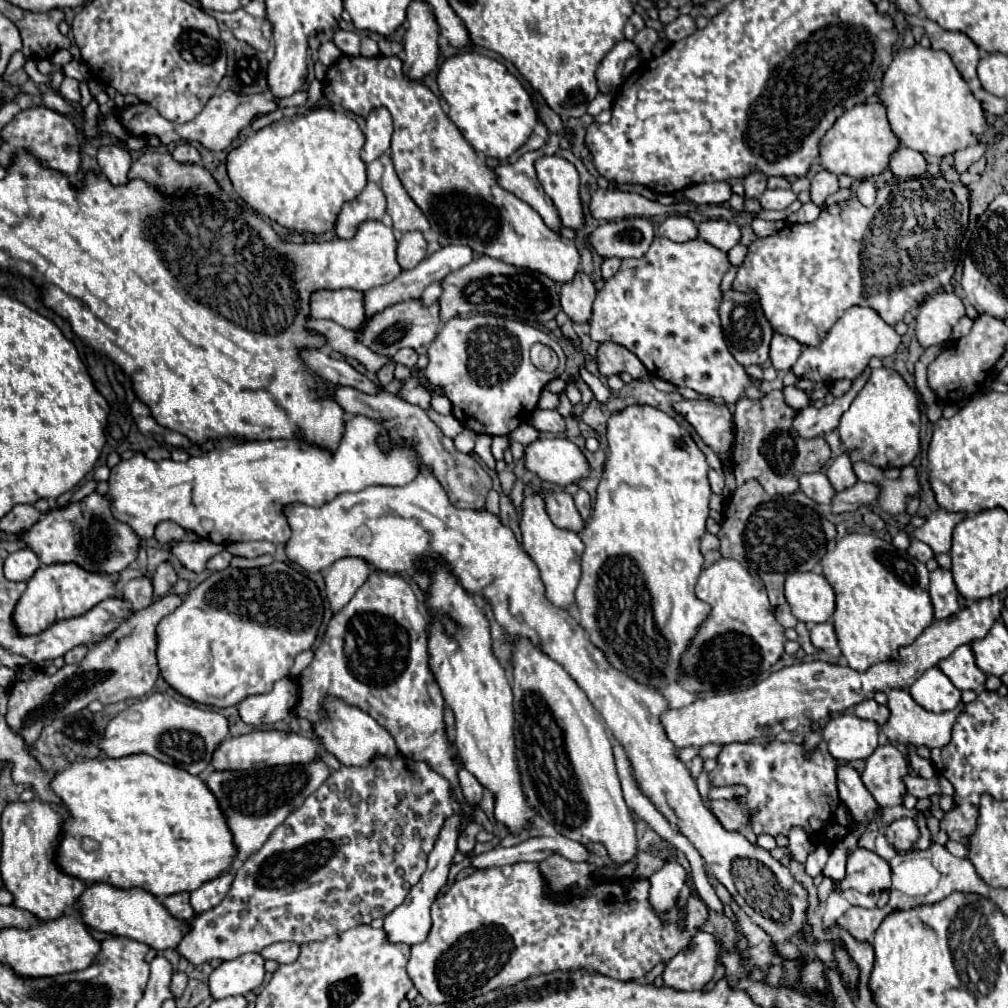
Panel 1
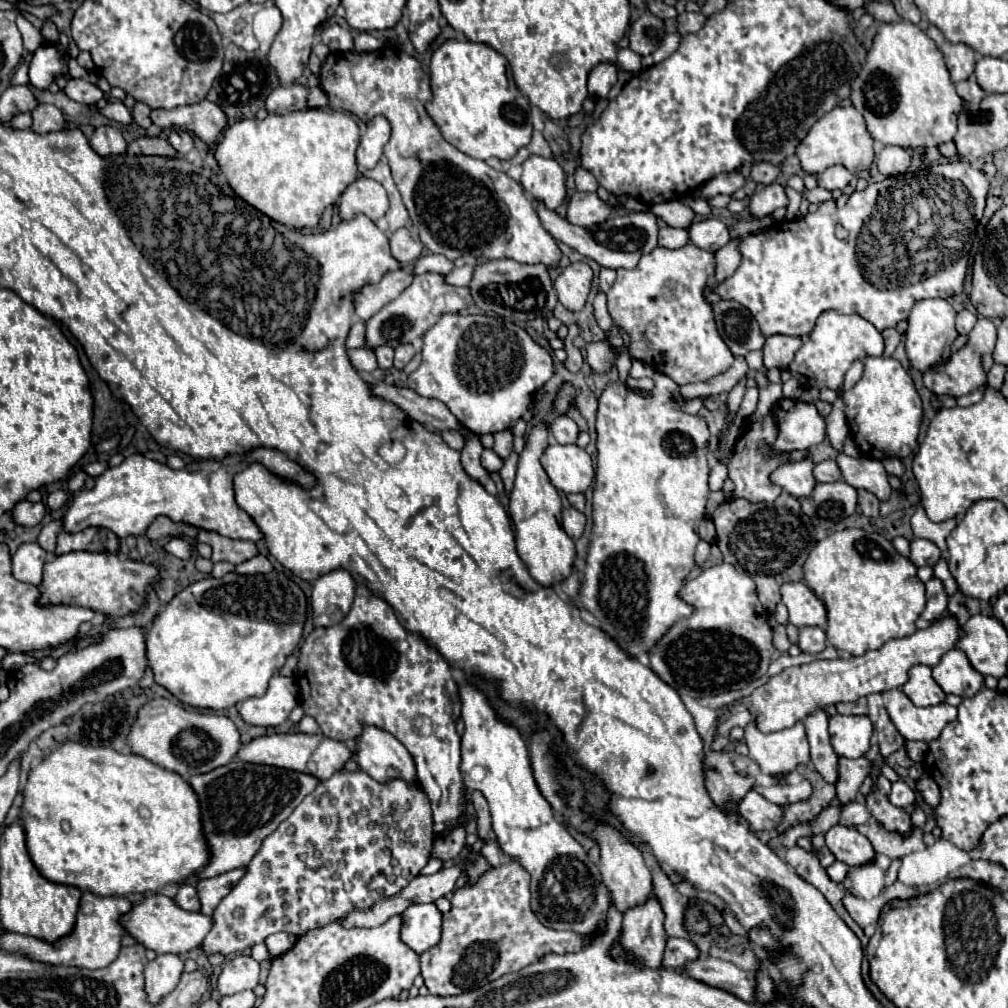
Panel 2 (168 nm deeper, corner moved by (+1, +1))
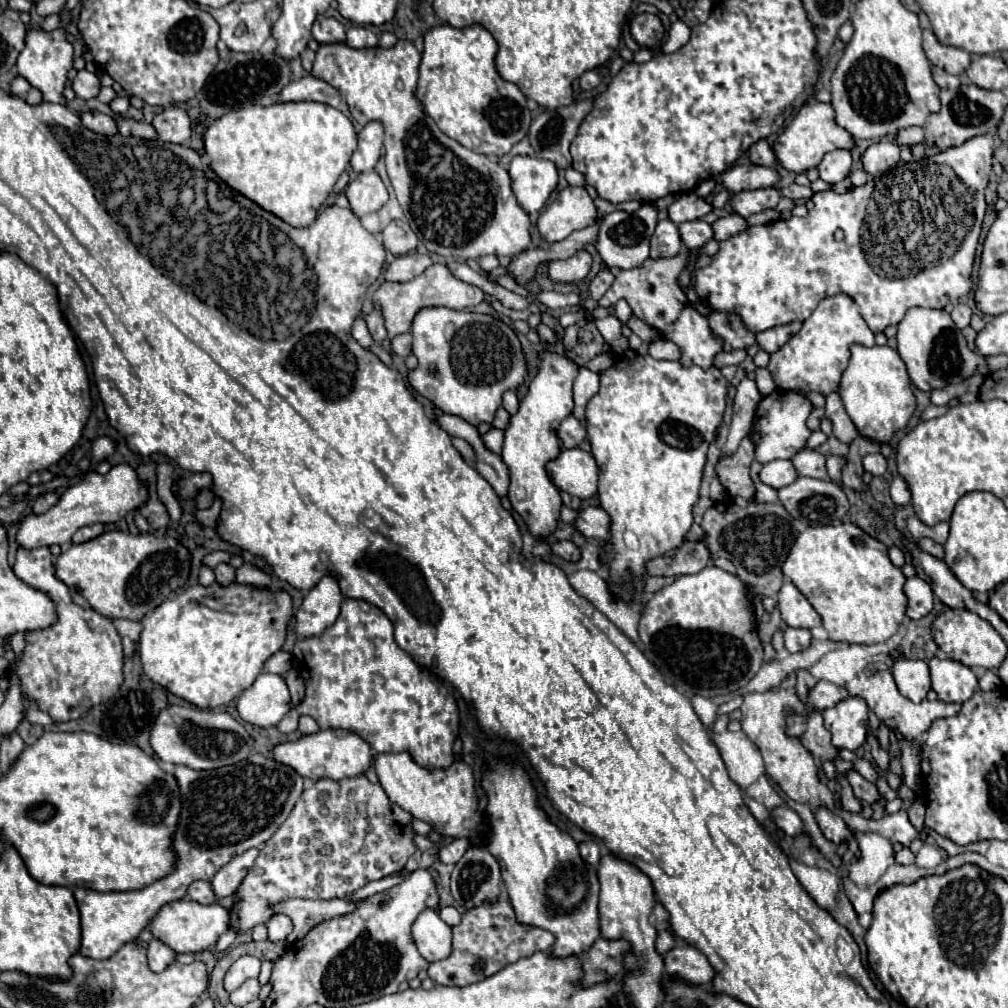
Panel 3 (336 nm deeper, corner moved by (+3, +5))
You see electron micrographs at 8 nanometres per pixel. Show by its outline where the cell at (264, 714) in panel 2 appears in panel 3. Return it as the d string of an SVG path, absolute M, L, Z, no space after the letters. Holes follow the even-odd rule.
M260 673L256 681L236 699L238 713L244 721L258 727L274 727L292 709L290 691L284 677Z

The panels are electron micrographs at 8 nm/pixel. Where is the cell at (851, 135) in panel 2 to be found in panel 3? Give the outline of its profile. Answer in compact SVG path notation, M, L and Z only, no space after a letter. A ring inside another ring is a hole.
M816 101L814 105L812 105L812 103L806 103L804 107L800 107L800 109L796 111L796 115L788 121L788 125L784 127L784 131L782 131L782 133L778 135L778 139L774 141L772 151L774 151L778 163L780 163L784 169L794 171L794 173L804 173L804 171L808 171L810 167L818 167L820 161L822 161L822 157L824 157L824 153L834 151L834 149L838 149L838 147L840 147L840 149L852 149L852 147L854 147L854 139L852 139L852 135L850 135L848 131L844 131L842 127L836 125L832 105L830 105L830 103L820 103L820 101Z

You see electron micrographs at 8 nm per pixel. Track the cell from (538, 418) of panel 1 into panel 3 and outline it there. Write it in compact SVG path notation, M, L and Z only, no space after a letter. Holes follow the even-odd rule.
M570 415L558 427L558 437L560 437L560 441L562 441L562 445L566 449L572 449L572 447L578 447L584 441L586 429L584 429L584 425L574 415Z

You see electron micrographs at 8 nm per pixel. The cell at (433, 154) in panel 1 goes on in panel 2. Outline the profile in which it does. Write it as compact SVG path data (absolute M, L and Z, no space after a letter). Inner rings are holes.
M382 47L382 49L378 49L378 51L372 51L372 53L356 53L356 51L330 53L330 55L326 57L324 65L322 65L320 87L322 87L324 93L328 95L332 109L350 111L350 113L358 115L364 123L370 121L374 115L384 115L384 117L390 121L390 125L392 125L392 135L390 135L388 145L384 147L384 155L386 155L388 165L390 165L390 169L392 169L396 187L398 187L398 191L400 191L400 195L402 195L402 199L404 199L404 205L406 205L406 209L408 209L408 213L410 213L410 219L412 219L412 223L414 223L414 229L418 231L422 243L424 243L432 253L440 253L440 255L444 255L444 257L448 257L448 259L456 259L456 257L464 257L464 259L478 259L478 257L484 257L484 259L502 259L502 257L506 255L508 259L514 259L514 261L518 261L518 263L546 263L546 267L550 267L550 271L558 267L558 263L560 263L560 259L562 259L562 251L560 251L556 239L542 227L540 217L536 215L534 205L532 205L532 201L526 197L522 185L516 183L514 179L510 179L506 173L488 167L484 161L474 159L474 157L470 157L470 155L458 151L456 147L452 147L450 143L446 143L446 139L442 139L442 133L438 131L436 123L430 119L430 115L428 115L428 111L426 111L426 103L432 99L430 77L428 77L428 73L424 73L422 65L420 65L414 57L410 57L410 55L408 55L406 51L402 51L402 49L392 49L392 47Z

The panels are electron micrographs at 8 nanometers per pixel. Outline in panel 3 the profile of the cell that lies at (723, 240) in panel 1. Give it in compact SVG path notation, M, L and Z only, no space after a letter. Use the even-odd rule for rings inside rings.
M698 219L698 221L686 221L686 223L680 223L678 229L680 229L682 243L684 243L690 251L700 249L708 239L714 237L712 227L710 227L706 221L700 221L700 219Z

